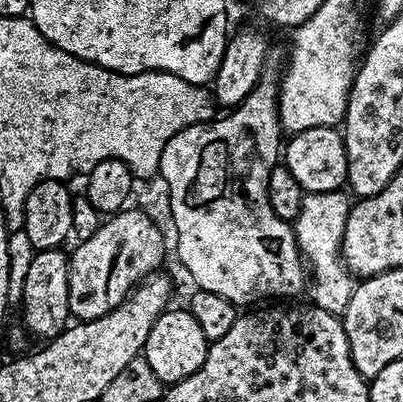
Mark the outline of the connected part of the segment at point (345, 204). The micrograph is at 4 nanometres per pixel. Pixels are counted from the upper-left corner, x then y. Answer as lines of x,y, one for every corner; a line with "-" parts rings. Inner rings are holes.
339,190
305,195
302,208
292,224
296,246
310,271
308,282
309,301
331,314
342,316
350,302
356,282
351,271
343,263
340,253
341,238
345,234
345,222
352,207
349,195

